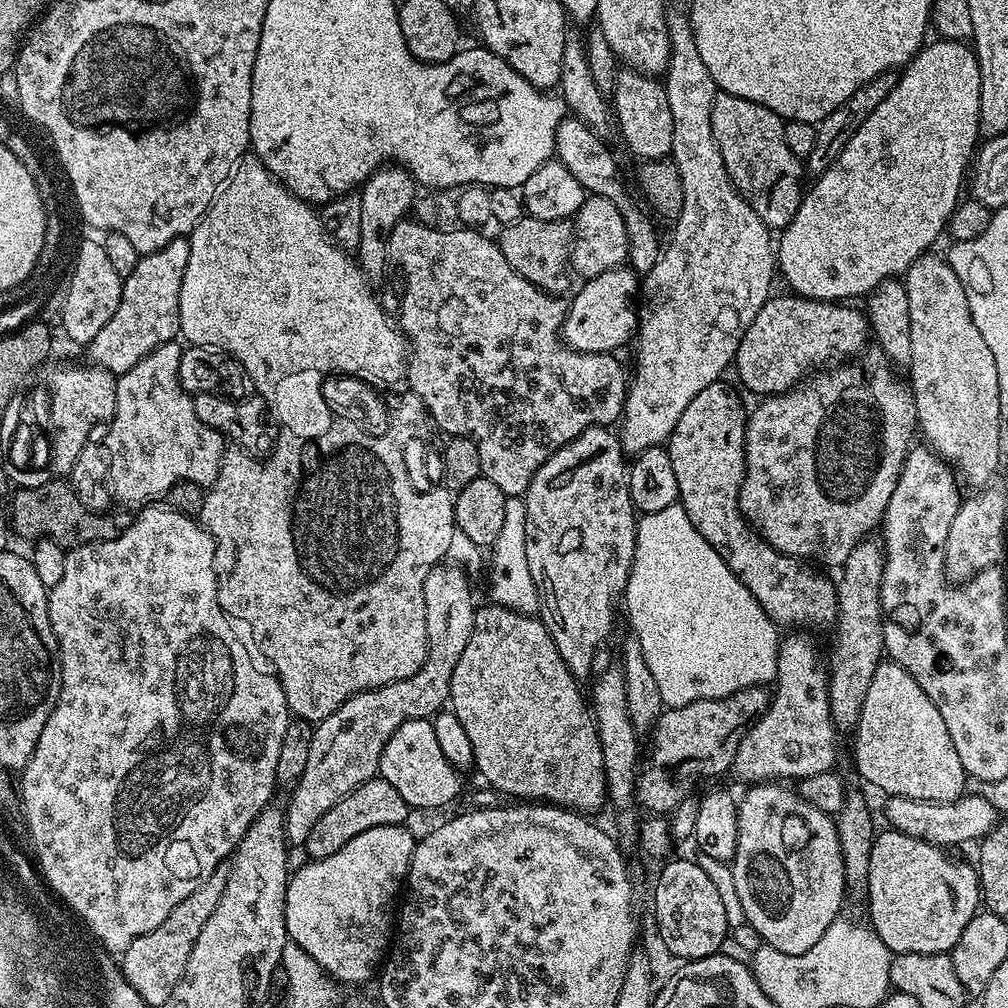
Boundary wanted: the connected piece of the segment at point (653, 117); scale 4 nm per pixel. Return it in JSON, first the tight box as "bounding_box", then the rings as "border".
{"bounding_box":[610,70,674,162],"border":[[[620,70],[616,74],[616,88],[610,93],[614,105],[614,119],[618,134],[624,138],[629,150],[641,156],[644,162],[660,160],[669,155],[674,142],[674,117],[670,115],[670,102],[659,79],[635,70]]]}

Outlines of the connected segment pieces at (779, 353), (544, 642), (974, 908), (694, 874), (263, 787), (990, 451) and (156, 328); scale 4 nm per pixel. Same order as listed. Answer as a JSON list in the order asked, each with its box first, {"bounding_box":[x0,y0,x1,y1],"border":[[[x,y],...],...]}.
[{"bounding_box":[734,294,870,397],"border":[[[795,294],[776,295],[769,295],[746,334],[742,334],[734,361],[734,372],[750,391],[757,392],[757,397],[788,392],[813,370],[847,362],[865,351],[870,325],[861,309],[859,312],[852,308],[856,306],[844,302],[807,300]]]},{"bounding_box":[448,602,608,814],"border":[[[491,602],[485,603],[485,608],[482,606],[476,608],[476,617],[474,618],[474,626],[472,627],[472,633],[470,634],[470,642],[466,642],[466,650],[462,650],[462,658],[458,658],[458,666],[454,666],[454,674],[450,678],[450,694],[448,695],[450,701],[450,711],[458,718],[458,722],[462,722],[462,730],[466,730],[466,735],[470,738],[470,746],[474,746],[474,758],[472,763],[475,771],[480,771],[480,776],[484,779],[483,783],[487,787],[491,788],[493,792],[499,794],[501,797],[504,796],[516,796],[517,801],[520,802],[543,802],[545,804],[551,804],[557,808],[567,808],[571,811],[578,812],[581,814],[593,814],[600,807],[605,807],[606,797],[608,795],[608,783],[604,777],[604,763],[602,762],[602,742],[598,738],[596,733],[596,722],[590,711],[589,701],[580,693],[581,681],[577,677],[572,675],[572,671],[566,666],[566,662],[562,662],[562,654],[558,654],[558,646],[554,646],[554,638],[550,638],[550,634],[546,630],[544,621],[537,618],[536,616],[527,616],[521,612],[514,612],[509,608],[504,608],[500,604],[494,604]]]},{"bounding_box":[866,831,982,954],"border":[[[887,831],[877,835],[870,850],[866,893],[870,927],[893,954],[951,953],[966,930],[966,922],[976,916],[982,904],[977,869],[951,860],[943,847]]]},{"bounding_box":[652,859,730,962],"border":[[[669,859],[663,865],[665,868],[656,880],[656,893],[652,896],[652,904],[656,907],[656,932],[665,950],[677,956],[677,961],[687,962],[717,955],[723,949],[720,947],[724,939],[730,935],[721,895],[695,859],[676,859]]]},{"bounding_box":[18,502,290,954],"border":[[[168,502],[143,505],[132,525],[121,527],[114,538],[79,544],[63,553],[60,577],[56,585],[48,588],[50,626],[60,651],[60,693],[50,718],[46,718],[46,726],[42,726],[42,734],[38,734],[38,746],[34,746],[34,754],[30,754],[30,762],[26,762],[18,776],[18,800],[20,796],[24,820],[32,835],[32,848],[36,851],[34,860],[43,883],[77,917],[84,919],[83,927],[92,934],[95,943],[111,954],[123,954],[134,938],[142,938],[142,934],[150,934],[150,930],[162,926],[170,910],[174,910],[182,898],[190,898],[200,883],[231,857],[256,816],[273,803],[272,791],[278,788],[278,754],[282,751],[282,738],[290,719],[280,681],[271,671],[256,668],[248,653],[249,645],[240,641],[239,634],[232,629],[233,621],[218,602],[211,534],[193,517],[192,521],[186,513],[164,503]]]},{"bounding_box":[902,254,1002,490],"border":[[[925,254],[918,257],[902,277],[904,289],[906,290],[906,298],[910,298],[910,369],[912,368],[910,387],[913,396],[916,398],[916,423],[918,425],[919,435],[922,434],[928,439],[925,440],[927,447],[931,448],[937,456],[943,458],[949,468],[956,473],[957,477],[963,483],[965,480],[970,487],[974,488],[972,490],[980,490],[985,487],[983,484],[992,475],[992,479],[997,475],[998,469],[1001,467],[999,464],[1000,423],[1002,423],[1002,417],[1000,415],[1000,391],[998,390],[998,365],[994,363],[994,354],[990,354],[990,346],[986,346],[986,338],[982,338],[982,333],[978,330],[978,326],[974,326],[974,318],[970,314],[970,302],[966,298],[966,290],[958,278],[958,274],[954,274],[954,270],[950,267],[947,259],[943,255],[932,255]]]},{"bounding_box":[86,236,190,378],"border":[[[188,236],[174,238],[174,242],[166,242],[162,250],[141,255],[134,271],[123,277],[122,298],[118,310],[114,310],[114,318],[110,318],[86,346],[91,363],[119,378],[126,370],[138,366],[146,354],[180,336],[180,291],[186,262],[190,262]]]}]

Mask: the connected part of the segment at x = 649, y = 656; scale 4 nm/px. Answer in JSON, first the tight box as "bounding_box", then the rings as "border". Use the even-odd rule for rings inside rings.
{"bounding_box":[622,503,782,708],"border":[[[680,503],[666,506],[666,510],[645,512],[637,519],[634,562],[622,600],[628,603],[631,633],[642,646],[642,658],[646,658],[646,666],[650,666],[668,708],[681,708],[695,700],[726,698],[738,690],[768,686],[775,681],[782,639],[777,624],[758,606],[758,598],[738,582],[710,542],[694,530]]]}

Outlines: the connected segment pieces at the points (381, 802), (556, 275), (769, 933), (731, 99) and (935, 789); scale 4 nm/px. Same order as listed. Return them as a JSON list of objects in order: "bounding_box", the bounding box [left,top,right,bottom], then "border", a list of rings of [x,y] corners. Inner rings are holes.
[{"bounding_box":[302,778,410,860],"border":[[[379,778],[367,780],[361,788],[346,794],[346,798],[338,802],[338,806],[330,806],[330,810],[326,810],[326,814],[322,814],[318,822],[314,822],[314,830],[310,830],[310,838],[302,848],[309,852],[312,860],[321,860],[330,854],[338,854],[338,850],[342,850],[342,846],[346,846],[350,838],[358,838],[358,834],[374,826],[403,825],[408,815],[410,809],[407,802],[402,794],[398,794],[398,790],[394,790],[394,786],[390,786],[390,782]]]},{"bounding_box":[498,214,574,294],"border":[[[525,214],[518,222],[503,225],[499,231],[498,243],[502,254],[506,254],[506,262],[510,262],[510,266],[514,266],[522,278],[543,292],[564,294],[568,288],[574,239],[574,228],[568,220],[543,220]]]},{"bounding_box":[730,782,846,954],"border":[[[760,782],[739,797],[738,846],[730,865],[747,927],[752,927],[763,943],[782,950],[782,954],[806,954],[826,934],[830,922],[841,915],[840,907],[846,901],[844,859],[835,819],[803,800],[799,791],[788,788],[780,782]]]},{"bounding_box":[712,91,802,230],"border":[[[717,91],[712,107],[712,129],[732,185],[770,230],[783,230],[794,218],[802,199],[801,157],[786,146],[785,121],[766,106]]]},{"bounding_box":[852,662,966,802],"border":[[[881,662],[876,667],[870,690],[866,690],[864,705],[860,711],[860,720],[854,729],[856,741],[852,744],[852,756],[856,759],[856,768],[868,784],[884,791],[885,797],[901,796],[930,802],[950,802],[965,795],[966,775],[958,753],[951,742],[946,722],[938,714],[938,706],[930,702],[926,690],[914,682],[914,678],[902,665],[895,662]]]}]

